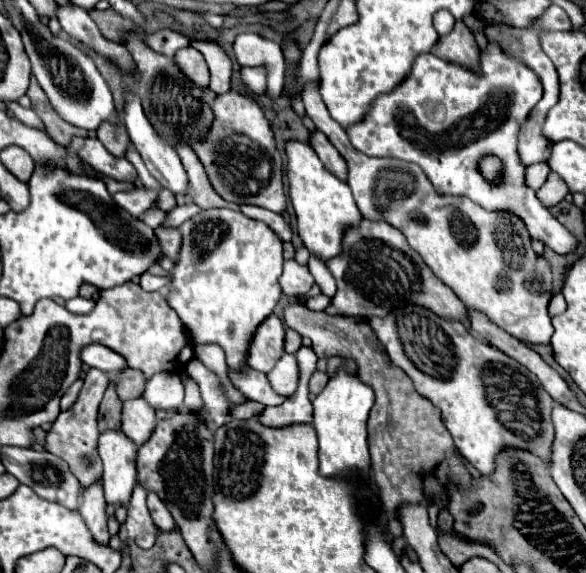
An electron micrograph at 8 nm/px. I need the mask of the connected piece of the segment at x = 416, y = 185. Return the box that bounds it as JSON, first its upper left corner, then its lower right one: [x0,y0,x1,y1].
[301,84,553,344]

